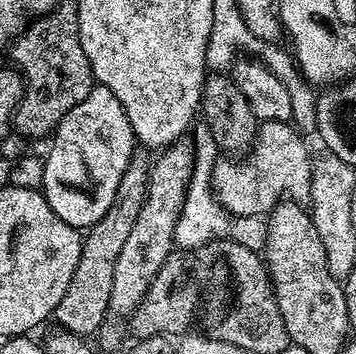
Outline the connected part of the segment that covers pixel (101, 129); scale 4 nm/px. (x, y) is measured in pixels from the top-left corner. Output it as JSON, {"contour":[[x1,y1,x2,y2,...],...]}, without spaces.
{"contour":[[96,85,88,93,88,97,84,97,84,101,76,105,76,109,68,109,66,116,54,128,49,143,50,152,45,152,44,155,44,181,40,188,48,205,56,213,56,217,60,217,68,225,79,229,95,227,100,217,104,217,104,213,112,209,116,193,120,189,120,177,124,177,130,167,130,160,136,154,136,136,129,124,124,105,116,99,112,90]]}

